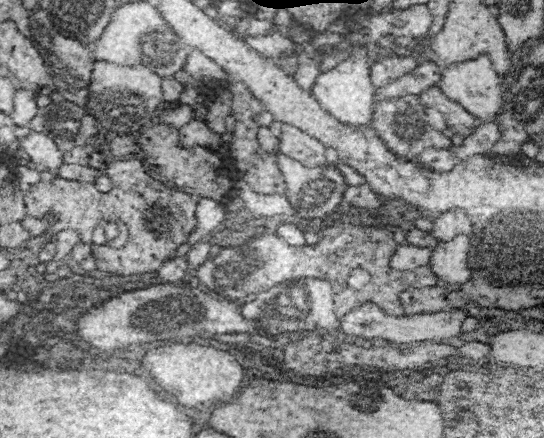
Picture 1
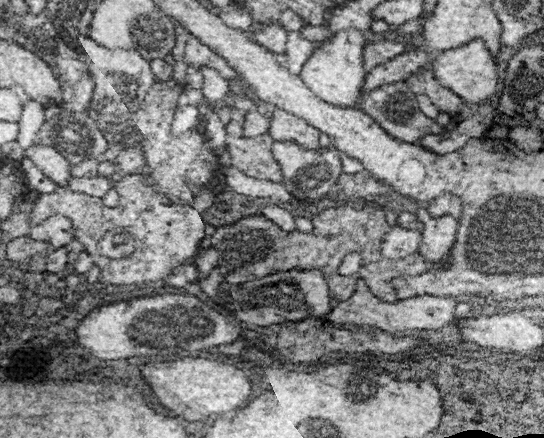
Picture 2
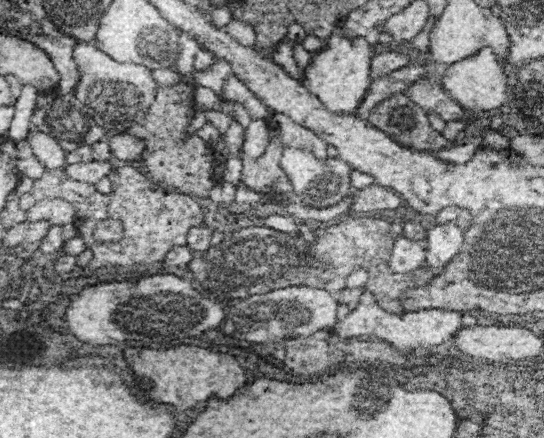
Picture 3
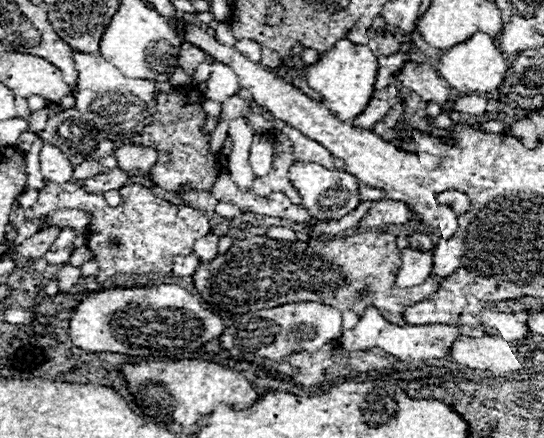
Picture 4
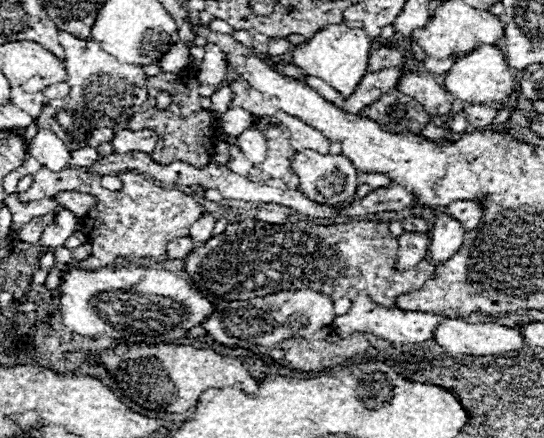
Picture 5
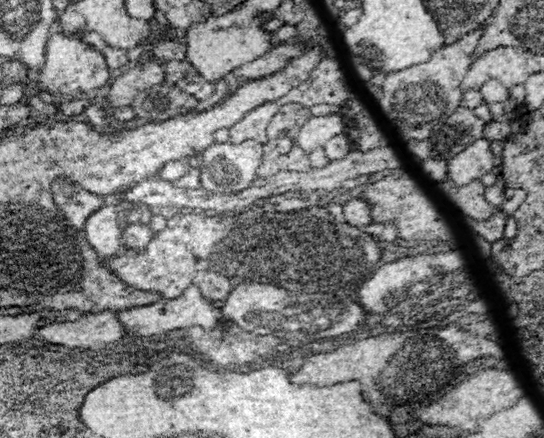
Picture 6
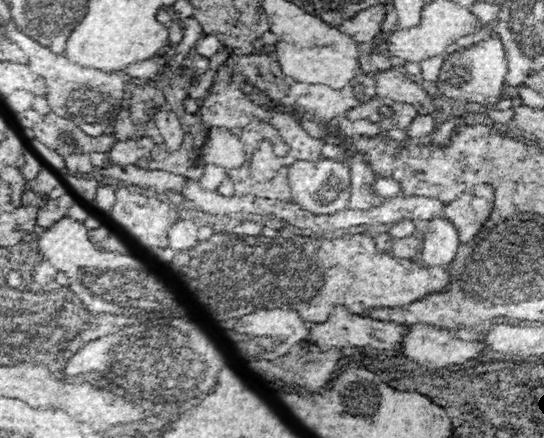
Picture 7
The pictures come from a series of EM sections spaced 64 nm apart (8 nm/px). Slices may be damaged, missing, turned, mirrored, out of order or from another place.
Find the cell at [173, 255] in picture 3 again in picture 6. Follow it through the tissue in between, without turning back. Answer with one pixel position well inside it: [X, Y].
[385, 233]

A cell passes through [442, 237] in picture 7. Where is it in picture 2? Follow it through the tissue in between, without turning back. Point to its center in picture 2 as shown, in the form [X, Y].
[439, 237]

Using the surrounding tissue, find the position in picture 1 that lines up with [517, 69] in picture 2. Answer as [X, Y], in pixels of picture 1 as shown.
[524, 82]

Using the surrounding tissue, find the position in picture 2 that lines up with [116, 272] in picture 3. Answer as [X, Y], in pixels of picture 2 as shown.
[123, 285]

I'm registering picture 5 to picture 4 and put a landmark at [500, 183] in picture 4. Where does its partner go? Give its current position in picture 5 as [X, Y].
[506, 197]

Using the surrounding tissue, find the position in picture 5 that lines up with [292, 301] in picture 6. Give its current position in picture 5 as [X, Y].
[262, 308]

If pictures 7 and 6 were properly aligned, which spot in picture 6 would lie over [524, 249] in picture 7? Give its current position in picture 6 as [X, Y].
[17, 240]

